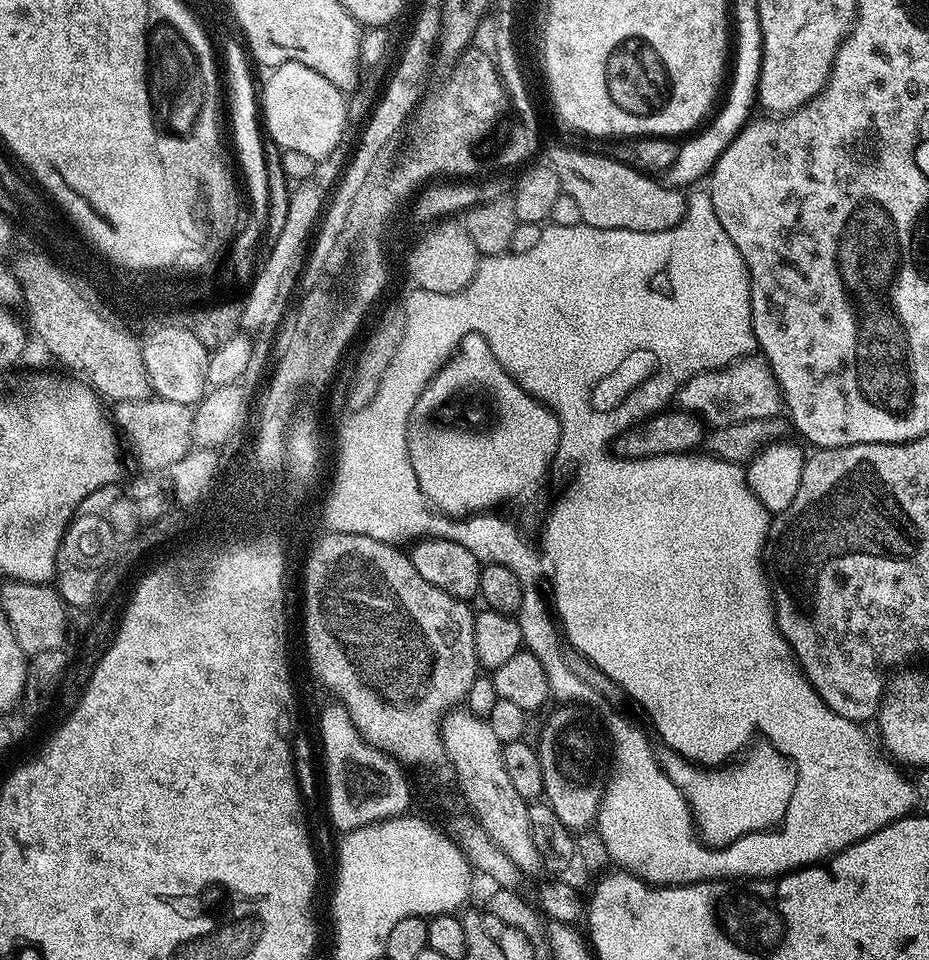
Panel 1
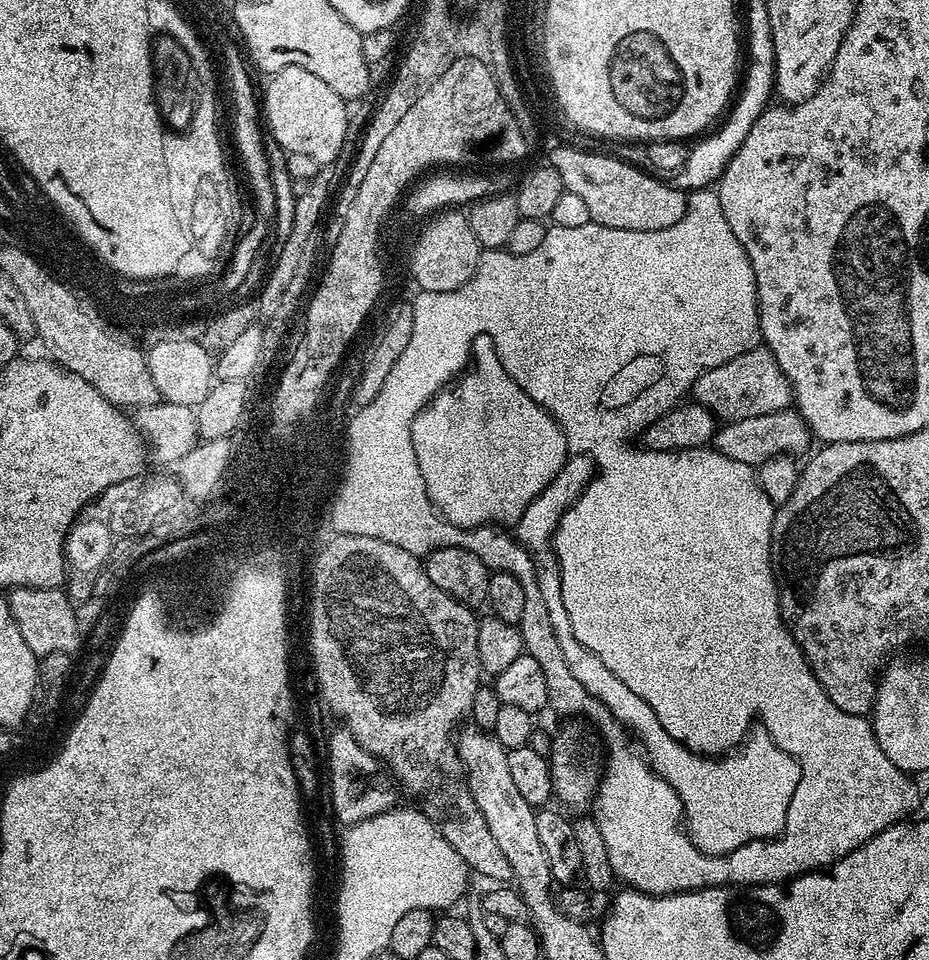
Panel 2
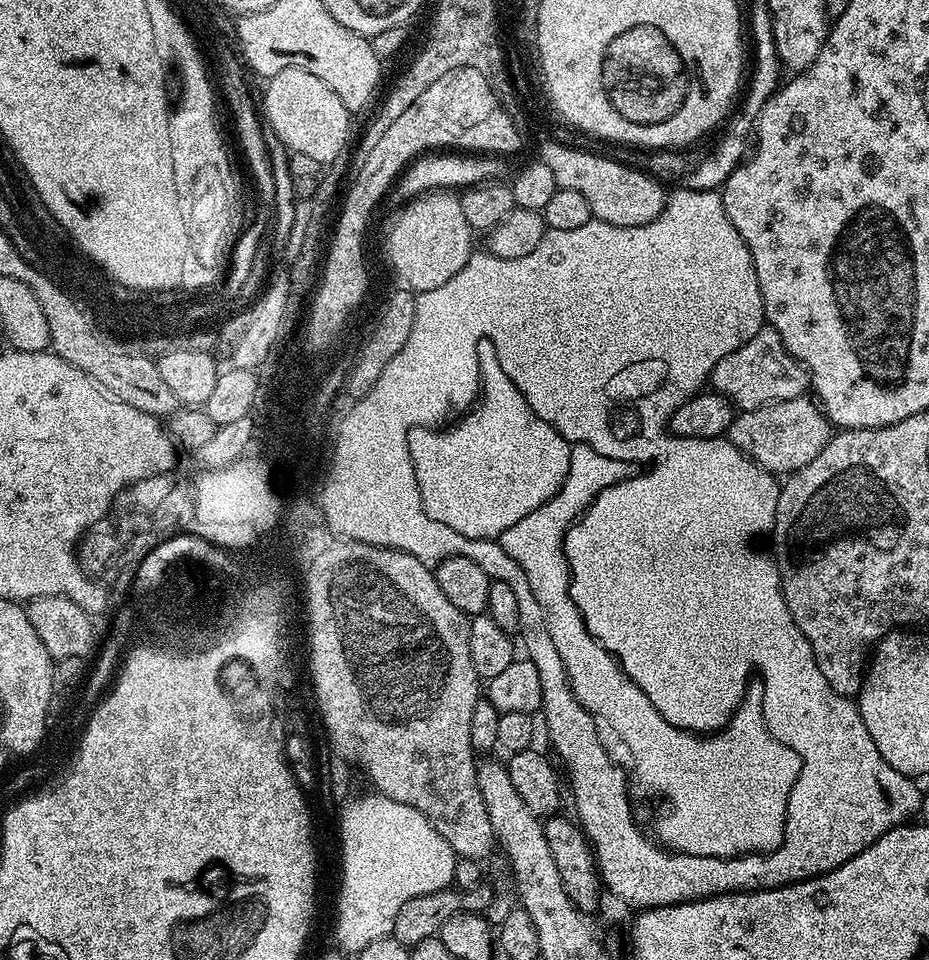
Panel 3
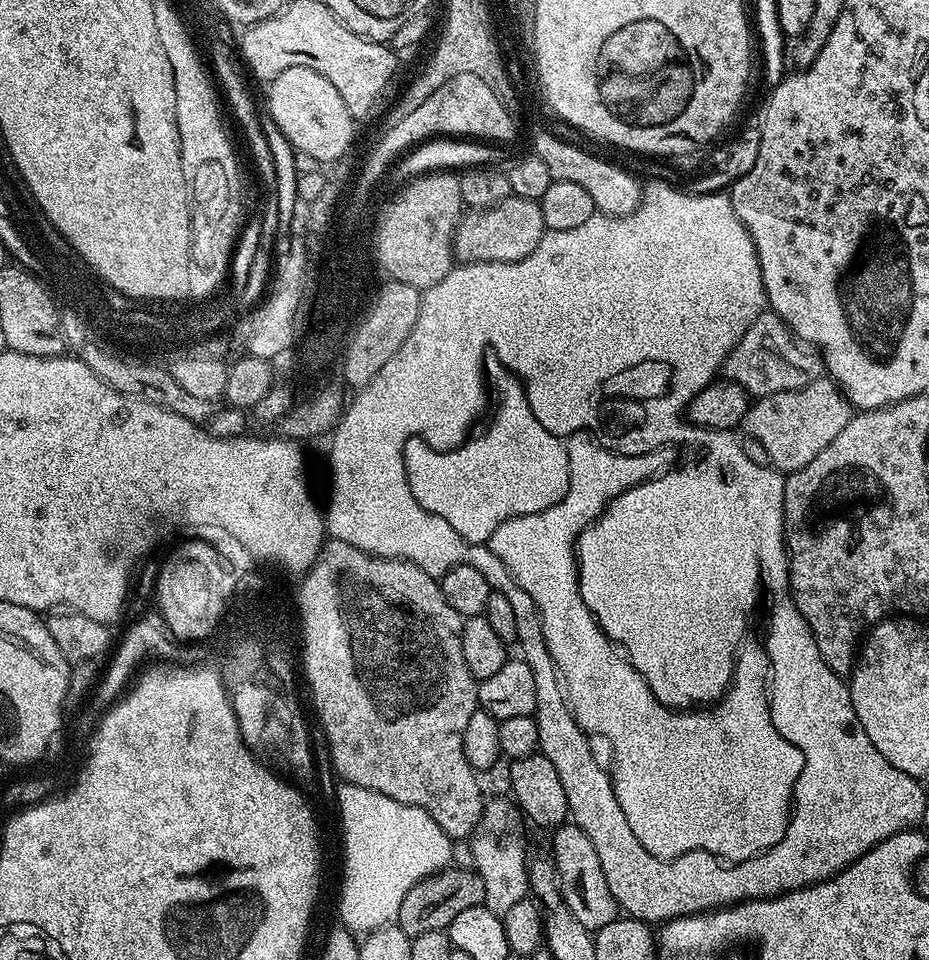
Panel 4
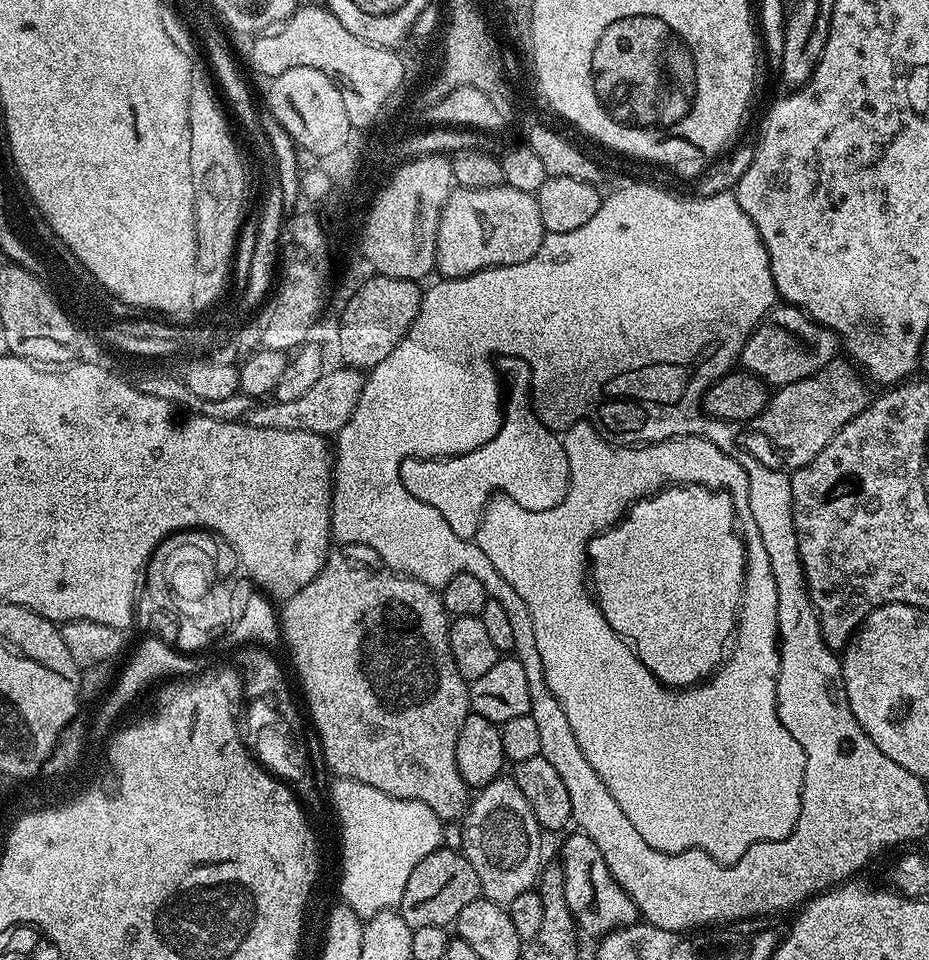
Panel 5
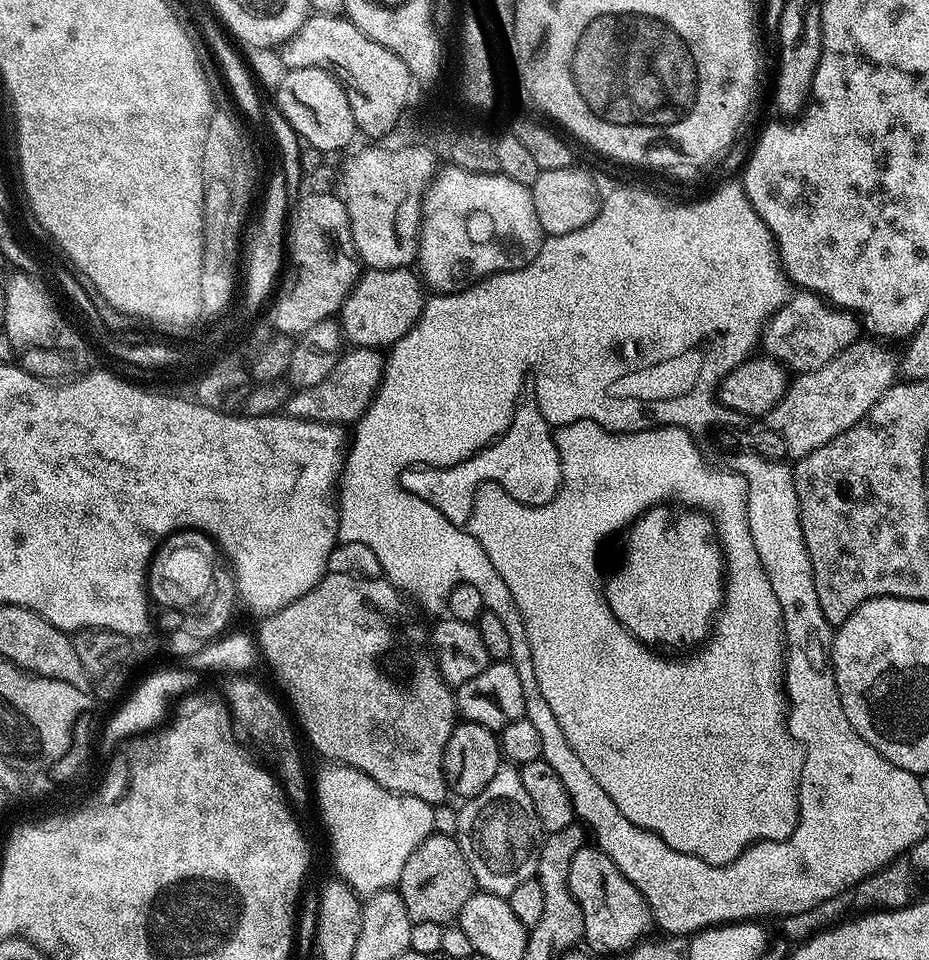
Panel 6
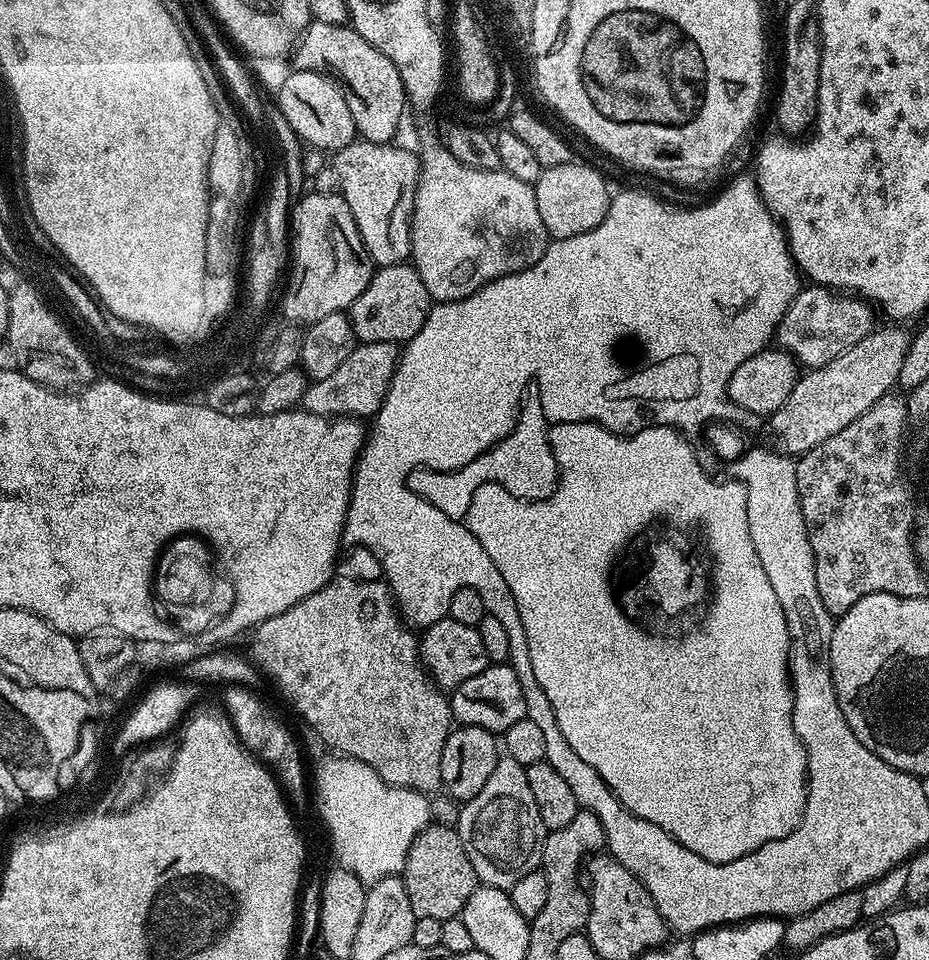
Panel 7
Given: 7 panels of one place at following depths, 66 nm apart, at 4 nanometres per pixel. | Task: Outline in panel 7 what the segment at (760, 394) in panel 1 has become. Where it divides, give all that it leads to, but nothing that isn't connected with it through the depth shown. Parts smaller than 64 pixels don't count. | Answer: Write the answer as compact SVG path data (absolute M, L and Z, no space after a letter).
M804 286L790 302L782 322L776 328L774 340L797 365L808 370L821 368L826 366L826 362L838 358L838 354L850 350L850 346L862 342L862 338L873 331L872 312L873 305L855 295L841 294L831 288Z

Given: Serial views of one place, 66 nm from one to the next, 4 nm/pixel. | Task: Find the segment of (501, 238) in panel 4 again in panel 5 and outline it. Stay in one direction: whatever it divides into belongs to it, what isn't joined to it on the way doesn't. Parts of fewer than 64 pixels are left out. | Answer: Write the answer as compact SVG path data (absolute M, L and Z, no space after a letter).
M506 183L499 184L497 188L456 186L453 187L438 222L435 271L440 272L441 277L453 280L487 268L521 264L526 262L526 258L534 258L534 254L538 254L538 246L542 246L545 235L542 214L538 214L538 202L533 193L514 190Z

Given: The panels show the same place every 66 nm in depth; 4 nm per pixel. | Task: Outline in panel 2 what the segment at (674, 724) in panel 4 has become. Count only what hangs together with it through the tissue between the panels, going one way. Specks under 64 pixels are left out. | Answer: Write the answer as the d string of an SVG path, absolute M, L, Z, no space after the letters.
M594 472L558 474L552 479L550 486L546 490L542 490L542 494L538 494L538 498L534 498L534 502L530 502L530 506L526 506L522 518L514 525L515 539L520 547L535 560L538 590L544 599L546 614L549 615L549 624L556 635L561 654L564 656L564 663L570 668L570 674L577 679L587 695L592 700L601 700L608 707L609 714L618 723L625 724L640 739L641 745L639 744L639 747L651 764L653 771L676 791L678 798L684 804L683 823L686 825L688 837L707 856L728 856L734 850L738 850L738 846L746 846L755 840L771 840L779 836L784 831L786 814L790 810L790 798L794 798L794 790L800 788L800 763L786 750L782 750L775 744L772 741L772 736L764 727L753 727L731 752L725 752L723 756L702 756L698 752L691 752L684 744L680 744L674 738L670 738L670 734L666 734L666 730L662 726L662 722L658 722L654 710L650 710L650 706L646 706L646 702L642 702L642 698L638 698L638 694L634 694L634 690L630 690L630 686L626 686L626 682L622 682L622 678L618 678L618 674L614 674L614 670L608 669L606 664L602 662L602 658L598 658L593 652L586 650L586 646L582 646L582 642L578 642L574 630L570 626L570 614L566 614L566 606L562 602L560 566L556 563L555 555L553 555L552 536L556 532L562 514L578 499L584 487L592 481L593 475Z

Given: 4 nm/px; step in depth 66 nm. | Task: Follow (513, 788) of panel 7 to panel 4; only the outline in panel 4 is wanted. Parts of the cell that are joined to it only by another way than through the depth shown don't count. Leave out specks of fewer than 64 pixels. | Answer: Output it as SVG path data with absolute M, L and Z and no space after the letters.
M489 799L485 803L483 816L470 840L474 858L472 866L483 880L483 905L501 918L515 903L524 900L530 892L523 827L525 828L523 815L511 799Z

